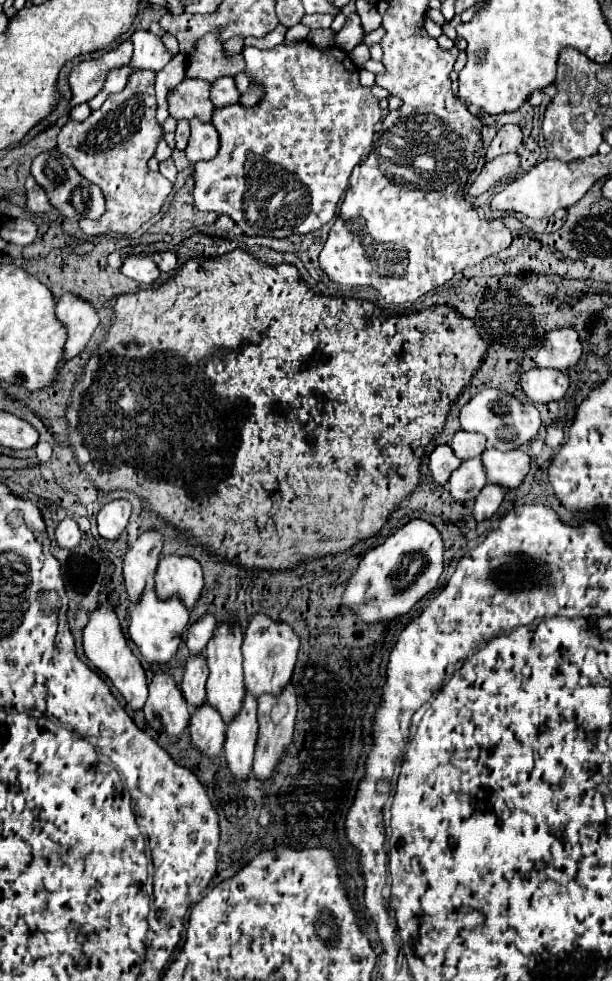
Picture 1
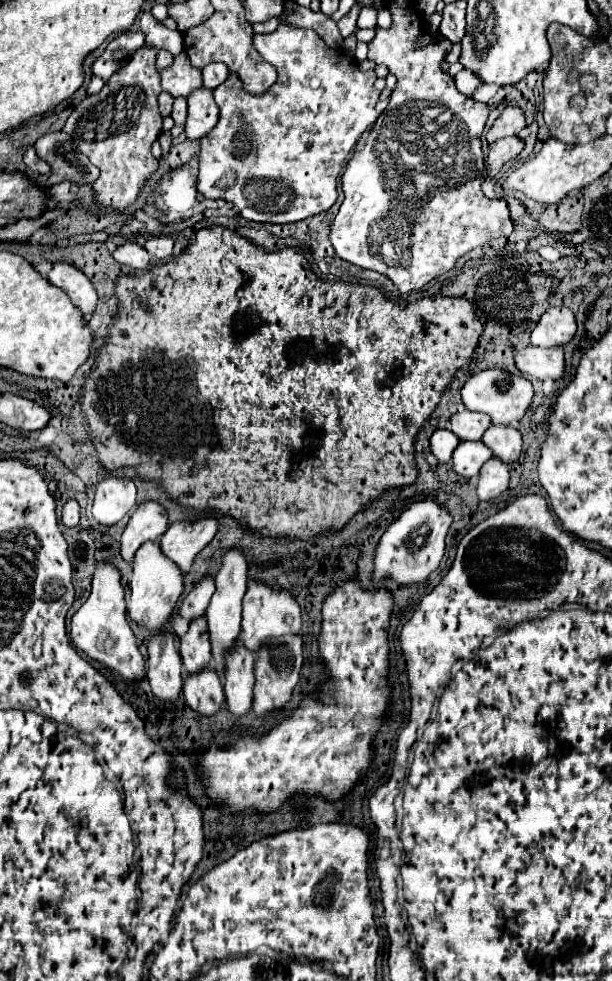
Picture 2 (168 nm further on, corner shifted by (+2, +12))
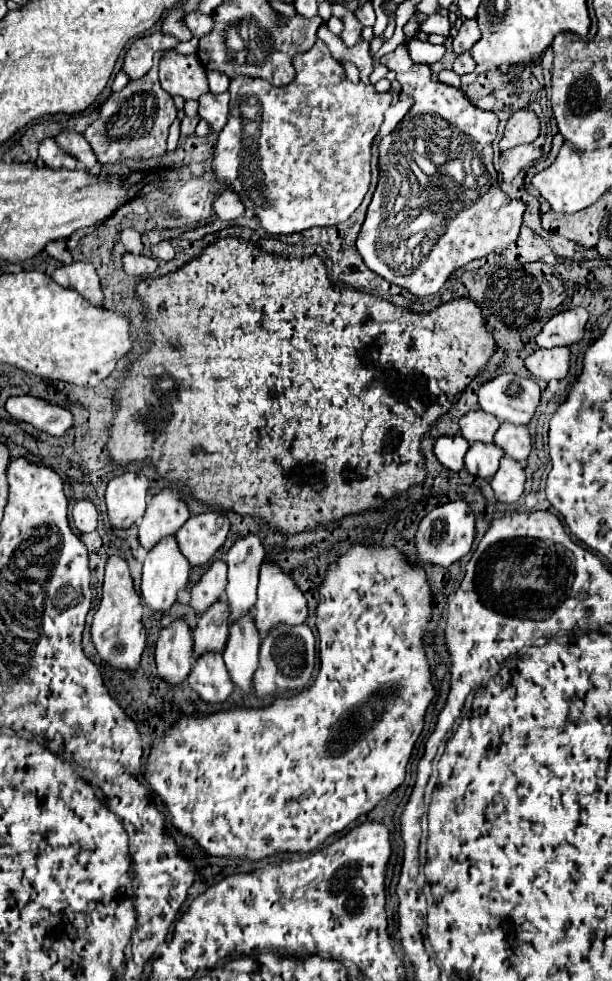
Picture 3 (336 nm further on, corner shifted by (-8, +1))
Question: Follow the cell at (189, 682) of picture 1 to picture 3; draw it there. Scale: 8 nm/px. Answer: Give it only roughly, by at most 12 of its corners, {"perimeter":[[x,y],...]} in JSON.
{"perimeter":[[218,602],[194,630],[194,658],[222,654],[228,606]]}

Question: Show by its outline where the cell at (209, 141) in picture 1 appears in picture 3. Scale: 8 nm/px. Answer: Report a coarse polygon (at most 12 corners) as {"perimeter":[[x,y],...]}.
{"perimeter":[[230,94],[200,96],[200,118],[218,134],[228,120]]}

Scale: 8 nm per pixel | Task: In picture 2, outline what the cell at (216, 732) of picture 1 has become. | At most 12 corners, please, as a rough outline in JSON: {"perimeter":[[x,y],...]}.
{"perimeter":[[212,667],[186,675],[182,695],[202,715],[218,713],[224,701]]}

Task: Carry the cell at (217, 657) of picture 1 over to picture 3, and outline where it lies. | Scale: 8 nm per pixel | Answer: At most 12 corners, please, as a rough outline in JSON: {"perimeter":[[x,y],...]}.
{"perimeter":[[240,538],[226,556],[230,622],[256,604],[264,548]]}

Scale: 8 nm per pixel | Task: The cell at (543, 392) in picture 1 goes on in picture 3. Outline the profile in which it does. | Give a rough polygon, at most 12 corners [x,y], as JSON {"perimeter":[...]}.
{"perimeter":[[566,346],[526,358],[526,368],[540,380],[562,380],[570,368]]}

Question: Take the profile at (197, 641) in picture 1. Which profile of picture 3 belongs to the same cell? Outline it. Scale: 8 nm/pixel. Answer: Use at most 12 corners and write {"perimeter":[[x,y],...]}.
{"perimeter":[[214,560],[192,588],[190,606],[204,614],[224,600],[226,566]]}

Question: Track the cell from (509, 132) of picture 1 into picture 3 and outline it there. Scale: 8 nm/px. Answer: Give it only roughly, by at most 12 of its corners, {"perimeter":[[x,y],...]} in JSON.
{"perimeter":[[518,110],[506,124],[500,150],[530,144],[540,134],[532,110]]}

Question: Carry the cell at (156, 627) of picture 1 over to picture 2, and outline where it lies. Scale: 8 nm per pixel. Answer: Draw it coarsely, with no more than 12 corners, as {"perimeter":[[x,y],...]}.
{"perimeter":[[158,543],[136,551],[128,615],[160,631],[182,573]]}

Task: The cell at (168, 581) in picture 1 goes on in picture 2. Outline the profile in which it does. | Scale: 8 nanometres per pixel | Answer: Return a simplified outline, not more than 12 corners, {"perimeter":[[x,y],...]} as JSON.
{"perimeter":[[216,517],[178,519],[160,539],[182,573],[214,539]]}

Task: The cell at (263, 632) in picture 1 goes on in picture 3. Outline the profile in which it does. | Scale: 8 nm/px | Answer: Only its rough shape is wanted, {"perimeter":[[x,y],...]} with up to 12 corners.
{"perimeter":[[274,564],[260,570],[254,624],[272,628],[308,620],[304,594]]}

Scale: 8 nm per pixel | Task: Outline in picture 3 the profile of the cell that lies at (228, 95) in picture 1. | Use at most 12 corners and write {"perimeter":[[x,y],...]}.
{"perimeter":[[220,72],[208,74],[210,92],[222,94],[230,78]]}

